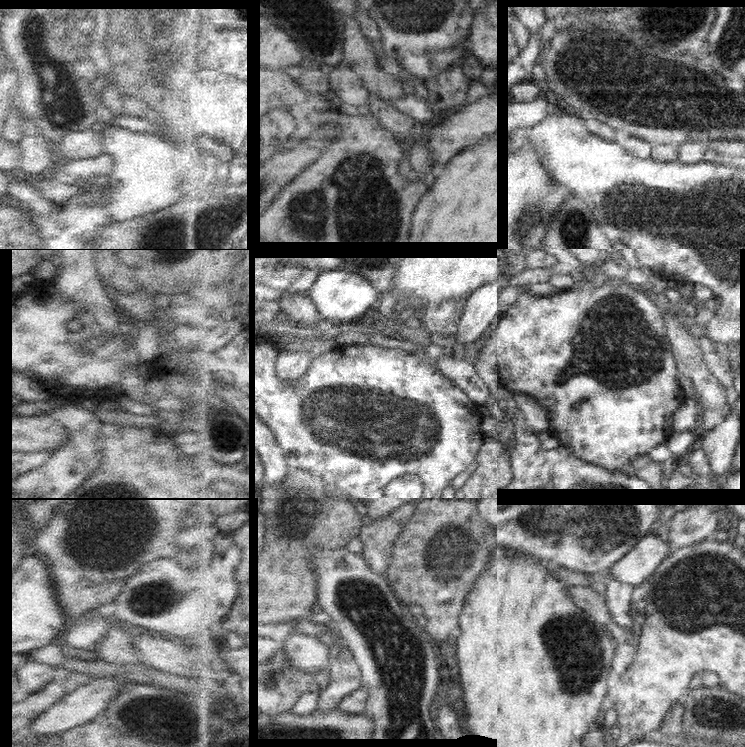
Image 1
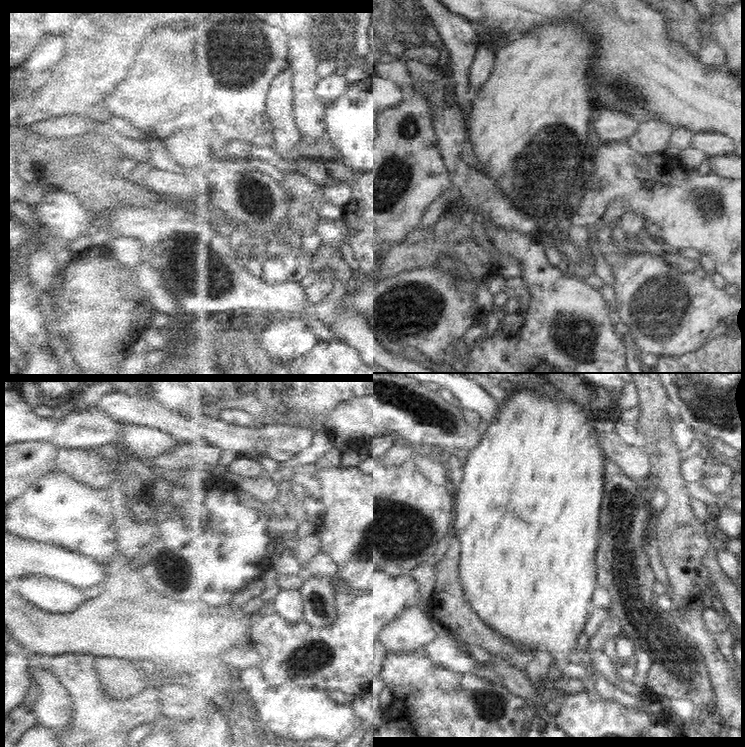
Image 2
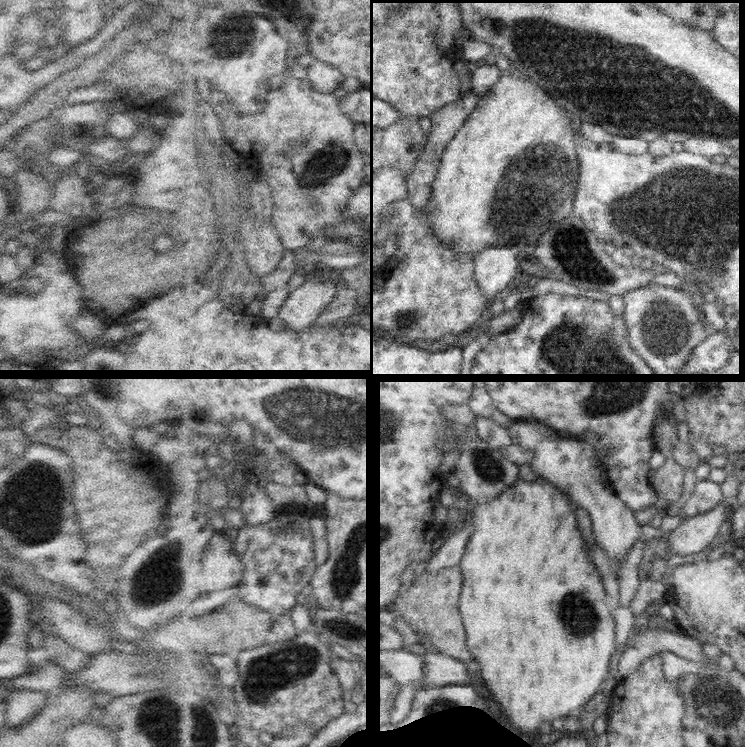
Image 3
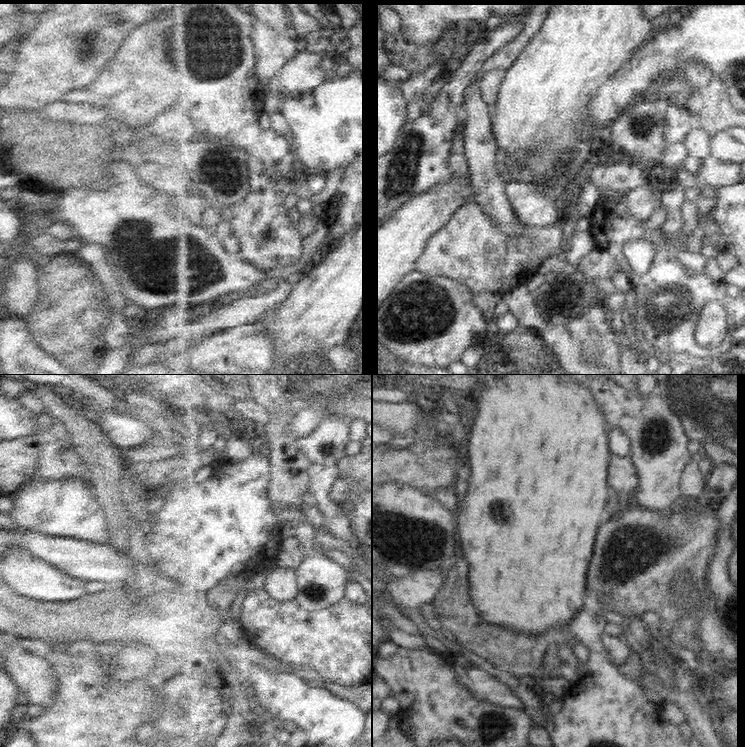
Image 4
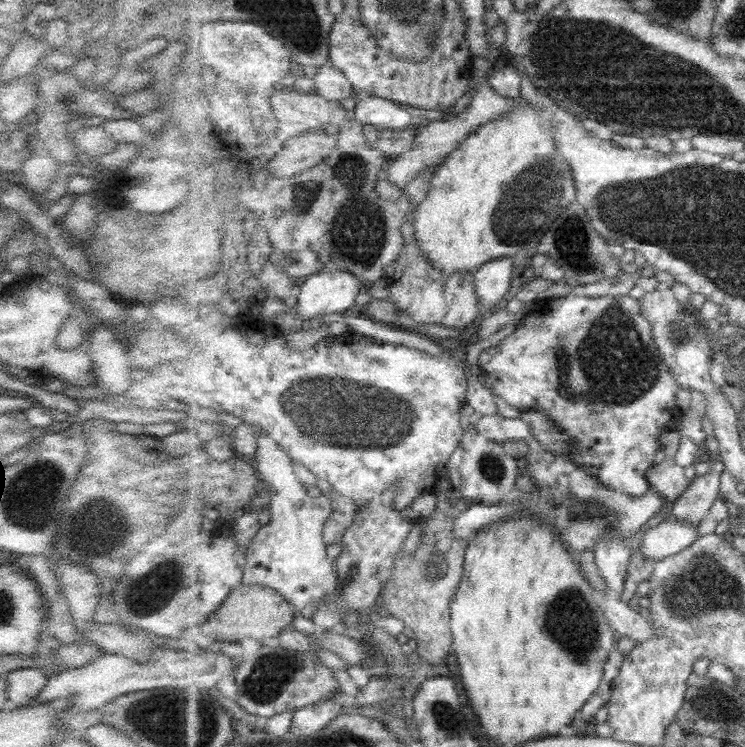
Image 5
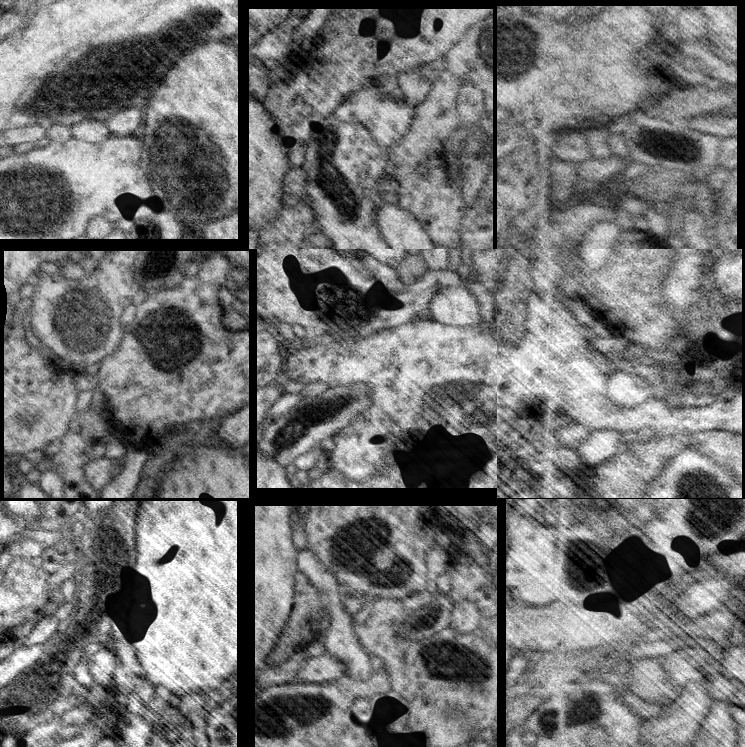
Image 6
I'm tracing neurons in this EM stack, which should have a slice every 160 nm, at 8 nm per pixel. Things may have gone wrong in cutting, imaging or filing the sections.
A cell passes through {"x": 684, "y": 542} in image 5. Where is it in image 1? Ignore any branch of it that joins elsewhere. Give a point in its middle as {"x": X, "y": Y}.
{"x": 637, "y": 568}

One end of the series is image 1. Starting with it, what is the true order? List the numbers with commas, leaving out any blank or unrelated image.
1, 5, 3, 6, 2, 4

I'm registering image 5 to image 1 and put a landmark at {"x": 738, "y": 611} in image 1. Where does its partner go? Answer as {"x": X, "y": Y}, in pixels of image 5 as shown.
{"x": 738, "y": 605}

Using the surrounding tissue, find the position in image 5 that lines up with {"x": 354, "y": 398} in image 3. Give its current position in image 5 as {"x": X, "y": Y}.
{"x": 361, "y": 393}

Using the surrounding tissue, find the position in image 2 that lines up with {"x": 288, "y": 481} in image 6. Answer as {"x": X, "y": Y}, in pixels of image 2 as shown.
{"x": 460, "y": 481}

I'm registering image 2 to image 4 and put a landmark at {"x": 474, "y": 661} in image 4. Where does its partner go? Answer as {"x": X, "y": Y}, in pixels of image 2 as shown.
{"x": 478, "y": 649}

